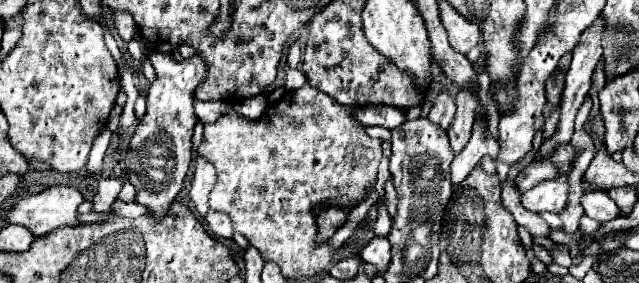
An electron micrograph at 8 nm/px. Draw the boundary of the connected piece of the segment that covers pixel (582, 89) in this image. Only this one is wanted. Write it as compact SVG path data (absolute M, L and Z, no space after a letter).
M597 18L583 34L581 34L581 40L579 44L575 46L573 50L573 60L571 60L571 66L567 70L567 76L565 76L565 90L563 90L563 96L561 96L561 120L559 120L559 128L555 132L555 136L551 140L545 140L537 152L535 158L541 158L541 156L549 156L559 144L565 144L571 140L573 136L573 120L575 120L575 114L577 114L577 108L583 104L585 96L589 94L589 88L591 88L591 76L595 72L595 66L603 54L603 48L601 48L601 32L603 32L603 20Z

